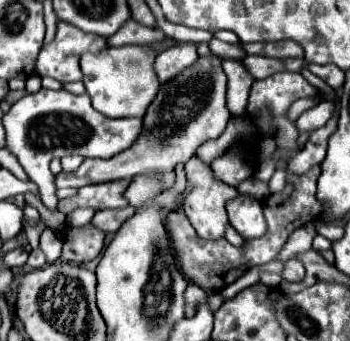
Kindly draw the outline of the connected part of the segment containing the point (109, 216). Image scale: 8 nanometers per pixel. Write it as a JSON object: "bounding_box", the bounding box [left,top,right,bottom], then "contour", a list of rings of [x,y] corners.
{"bounding_box":[89,208,135,234],"contour":[[[123,208],[123,210],[99,210],[93,218],[91,218],[91,222],[89,222],[89,226],[91,228],[97,228],[97,230],[101,230],[101,232],[105,232],[105,234],[115,234],[119,228],[121,228],[121,224],[133,214],[135,210],[133,208]]]}

